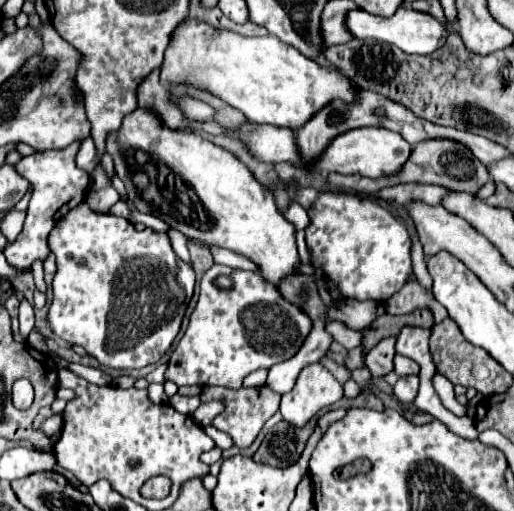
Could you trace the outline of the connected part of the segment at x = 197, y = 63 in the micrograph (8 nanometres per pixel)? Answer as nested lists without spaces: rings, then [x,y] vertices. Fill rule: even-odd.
[[[186,20],[176,26],[170,36],[170,44],[164,54],[164,62],[160,68],[160,80],[168,84],[188,84],[200,90],[206,90],[232,108],[240,110],[246,118],[258,124],[272,124],[282,128],[298,130],[308,122],[318,110],[322,110],[330,100],[340,98],[344,102],[354,100],[352,84],[334,70],[324,70],[316,62],[302,56],[294,46],[280,42],[276,36],[262,36],[262,38],[246,38],[230,30],[218,30],[202,20]]]

